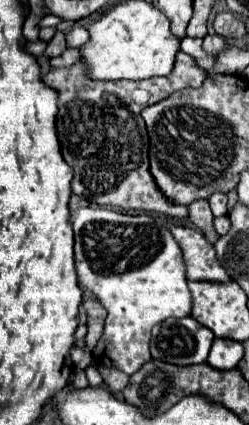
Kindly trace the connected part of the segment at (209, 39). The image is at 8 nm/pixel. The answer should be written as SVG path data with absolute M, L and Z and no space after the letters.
M208 34L208 36L204 36L204 50L208 52L208 54L212 54L212 56L216 56L220 50L224 50L228 44L224 42L224 38L220 38L220 36L216 36L216 34Z

